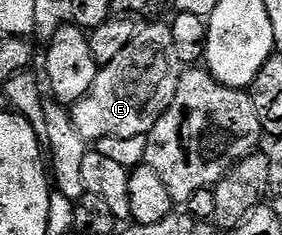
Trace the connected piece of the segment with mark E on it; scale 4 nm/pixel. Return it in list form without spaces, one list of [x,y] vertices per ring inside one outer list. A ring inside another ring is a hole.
[[[166,25],[138,35],[113,64],[102,67],[93,88],[70,109],[77,132],[88,144],[103,138],[141,138],[165,116],[177,96],[185,64],[177,56],[173,36]]]

